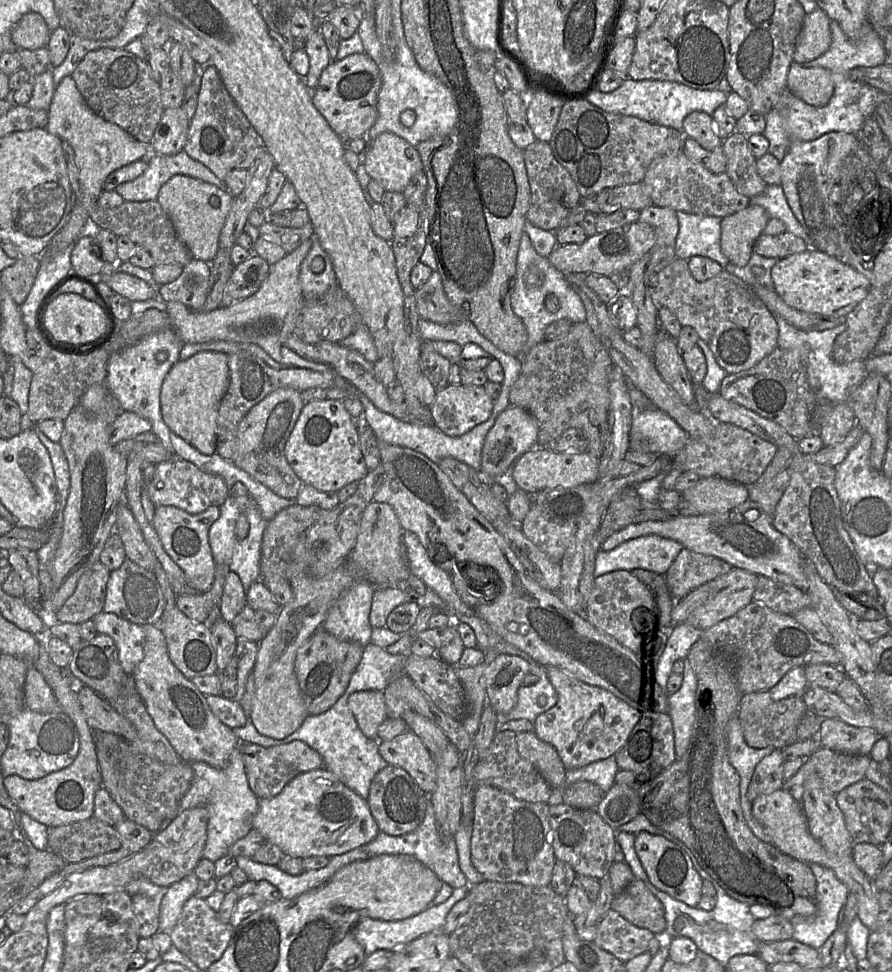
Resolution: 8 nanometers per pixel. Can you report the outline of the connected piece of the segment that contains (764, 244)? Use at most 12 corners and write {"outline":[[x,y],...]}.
{"outline":[[788,231],[761,234],[754,253],[783,259],[807,250],[806,243]]}

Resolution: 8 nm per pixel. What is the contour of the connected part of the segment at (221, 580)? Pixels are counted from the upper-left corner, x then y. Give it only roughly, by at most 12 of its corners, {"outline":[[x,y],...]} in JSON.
{"outline":[[216,564],[211,588],[197,595],[177,595],[175,606],[203,623],[219,606],[227,574]]}

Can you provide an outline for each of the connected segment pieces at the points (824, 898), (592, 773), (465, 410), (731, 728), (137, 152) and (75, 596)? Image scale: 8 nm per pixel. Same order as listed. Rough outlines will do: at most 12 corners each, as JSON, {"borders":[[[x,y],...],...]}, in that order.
{"borders":[[[808,863],[817,912],[794,916],[793,939],[818,949],[837,929],[849,890],[833,870]],[[614,756],[566,770],[566,785],[589,781],[604,792],[619,770]],[[447,384],[428,409],[456,437],[486,421],[484,386]],[[737,714],[726,728],[740,776],[740,804],[753,834],[771,843],[754,818],[748,787],[756,765],[775,749],[747,745]],[[71,76],[46,129],[72,146],[80,188],[96,200],[112,172],[150,145],[93,112]],[[97,561],[54,614],[82,624],[103,610],[110,571]]]}

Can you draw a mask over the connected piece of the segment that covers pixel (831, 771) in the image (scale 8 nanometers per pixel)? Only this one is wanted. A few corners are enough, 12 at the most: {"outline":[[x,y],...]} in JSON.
{"outline":[[821,747],[782,788],[801,802],[816,772],[836,795],[865,778],[869,755]]}

